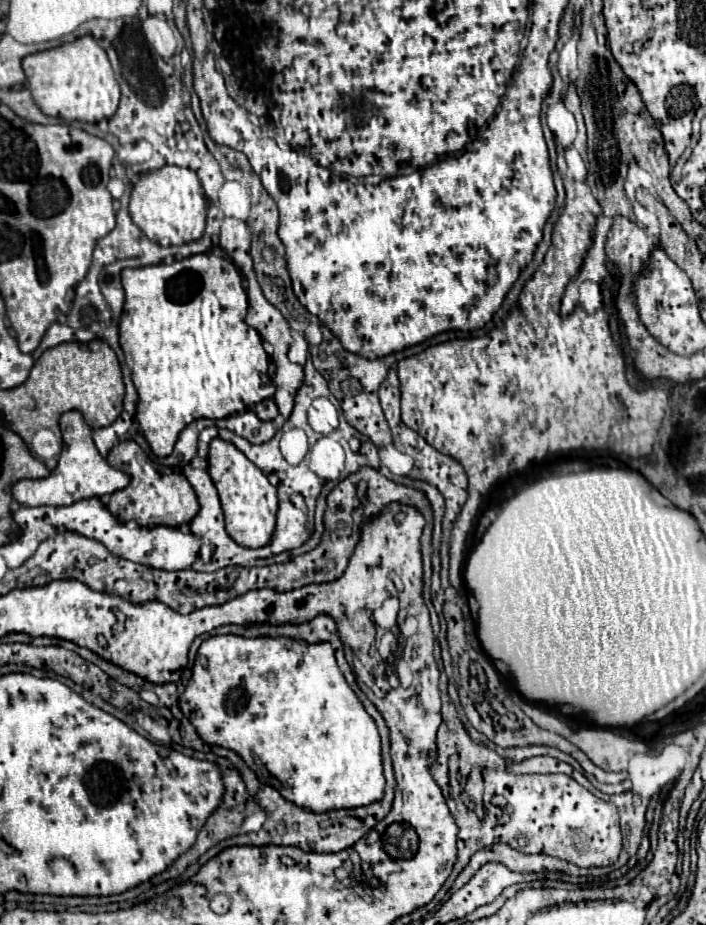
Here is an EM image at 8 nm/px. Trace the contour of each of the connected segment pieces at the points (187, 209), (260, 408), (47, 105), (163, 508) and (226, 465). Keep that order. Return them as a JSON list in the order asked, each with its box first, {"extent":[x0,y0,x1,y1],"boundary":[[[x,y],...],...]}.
[{"extent":[128,165,206,245],"boundary":[[[164,165],[162,169],[144,173],[132,187],[128,211],[144,235],[160,245],[184,245],[196,241],[202,237],[206,225],[206,197],[198,175],[178,165]]]},{"extent":[254,399,278,421],"boundary":[[[266,399],[266,401],[260,401],[258,405],[254,405],[254,413],[258,415],[260,421],[272,421],[278,415],[278,407],[272,399]]]},{"extent":[22,35,118,123],"boundary":[[[92,35],[78,37],[76,41],[64,43],[54,49],[26,55],[22,59],[22,69],[28,77],[32,99],[48,117],[60,117],[64,121],[80,123],[98,123],[112,117],[118,109],[118,81],[114,77],[106,51]]]},{"extent":[106,441,200,527],"boundary":[[[122,441],[114,449],[110,449],[106,457],[108,465],[124,471],[130,477],[130,485],[126,489],[120,489],[110,495],[108,509],[116,515],[118,521],[136,521],[138,525],[156,527],[156,525],[168,525],[176,527],[180,523],[192,521],[192,517],[198,513],[200,503],[192,489],[192,485],[186,481],[186,477],[170,467],[152,463],[146,453],[134,443],[134,441]]]},{"extent":[208,439,278,547],"boundary":[[[212,439],[208,453],[208,473],[216,485],[222,511],[226,517],[228,535],[242,547],[264,547],[272,541],[276,527],[278,497],[276,487],[270,485],[268,477],[232,443]]]}]

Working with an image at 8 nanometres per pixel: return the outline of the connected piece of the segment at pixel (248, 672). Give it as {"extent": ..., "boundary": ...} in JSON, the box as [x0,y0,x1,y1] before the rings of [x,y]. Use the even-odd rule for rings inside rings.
{"extent":[180,635,386,813],"boundary":[[[238,635],[210,637],[198,649],[196,663],[192,669],[192,679],[180,697],[180,709],[190,719],[190,723],[196,727],[202,741],[236,751],[246,761],[246,765],[258,775],[258,779],[262,783],[272,785],[274,789],[280,791],[280,795],[284,799],[296,803],[298,807],[304,807],[314,813],[324,813],[330,809],[354,809],[354,807],[362,807],[362,805],[370,805],[374,801],[380,801],[384,795],[386,779],[382,773],[382,747],[380,747],[378,727],[376,727],[374,719],[366,713],[358,695],[346,683],[342,671],[336,665],[334,649],[328,641],[308,643],[308,641],[292,639],[292,637],[254,637],[254,639],[248,639],[248,637],[238,637]]]}

